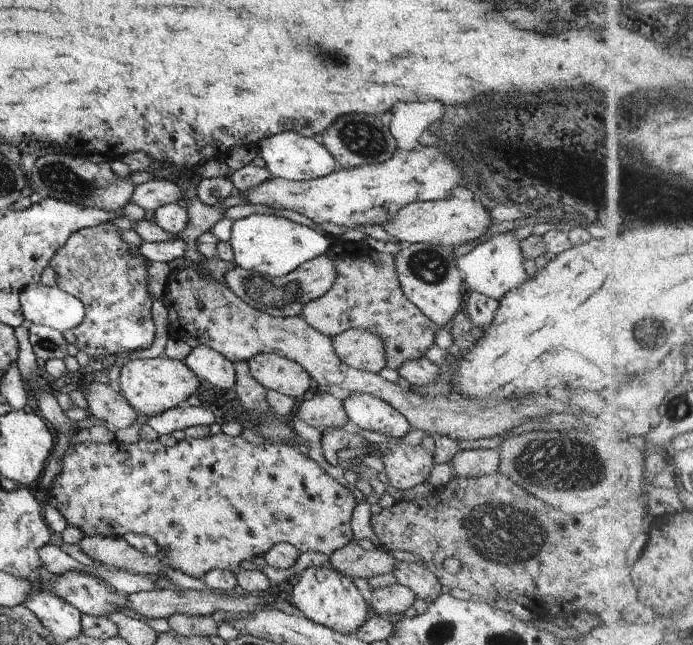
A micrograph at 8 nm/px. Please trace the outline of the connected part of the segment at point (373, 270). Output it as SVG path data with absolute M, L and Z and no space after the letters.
M333 242L327 249L327 257L336 270L331 288L321 296L306 302L301 309L301 318L329 338L350 328L360 328L376 334L383 343L384 363L396 370L406 360L424 356L425 349L433 342L435 328L420 310L404 298L396 277L394 258L389 253L370 249L359 242L358 246Z

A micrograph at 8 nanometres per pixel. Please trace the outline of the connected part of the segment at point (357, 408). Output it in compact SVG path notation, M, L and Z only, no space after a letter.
M352 393L342 400L342 409L353 428L399 438L411 428L405 417L390 404L367 393Z

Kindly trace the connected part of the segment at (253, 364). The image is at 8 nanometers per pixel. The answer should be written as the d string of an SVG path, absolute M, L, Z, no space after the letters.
M259 353L248 358L251 376L263 388L300 399L309 388L310 376L297 364L275 353Z

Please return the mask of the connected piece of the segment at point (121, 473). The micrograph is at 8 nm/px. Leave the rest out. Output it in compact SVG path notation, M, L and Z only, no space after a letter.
M220 433L210 435L204 438L193 439L185 437L184 440L176 442L171 448L162 447L157 439L146 441L139 439L135 443L123 444L116 441L110 443L92 443L82 442L73 443L65 449L65 452L60 458L59 472L52 478L47 488L40 488L39 497L41 502L53 506L69 526L74 526L87 537L123 537L127 533L136 535L145 535L151 538L158 546L158 551L163 552L163 564L180 570L187 576L193 578L202 578L202 576L213 569L228 570L234 574L239 572L239 569L250 566L250 560L254 556L265 554L271 546L277 543L289 543L294 546L299 553L301 552L323 552L325 556L330 556L337 549L345 546L351 538L351 512L356 505L353 496L351 495L350 486L341 486L327 473L322 471L313 460L308 456L302 456L301 453L291 445L279 443L270 445L258 444L245 441L241 437L232 437Z

